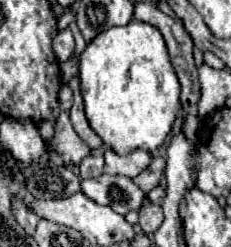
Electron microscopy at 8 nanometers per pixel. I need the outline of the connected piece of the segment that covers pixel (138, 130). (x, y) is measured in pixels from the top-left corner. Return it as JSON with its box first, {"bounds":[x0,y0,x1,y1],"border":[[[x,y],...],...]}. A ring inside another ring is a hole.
{"bounds":[80,20,180,154],"border":[[[138,20],[100,32],[84,48],[80,54],[80,90],[92,130],[118,154],[128,154],[136,148],[154,152],[170,134],[180,108],[180,84],[170,64],[164,38],[154,26]]]}

